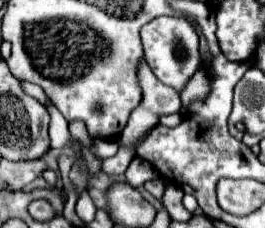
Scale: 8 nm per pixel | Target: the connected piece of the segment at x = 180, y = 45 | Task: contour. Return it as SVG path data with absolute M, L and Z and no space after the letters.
M159 16L147 22L141 28L141 40L143 40L145 60L151 66L157 80L163 82L165 86L171 86L177 92L181 92L187 86L187 82L193 78L193 74L201 68L199 34L195 26L183 16Z

